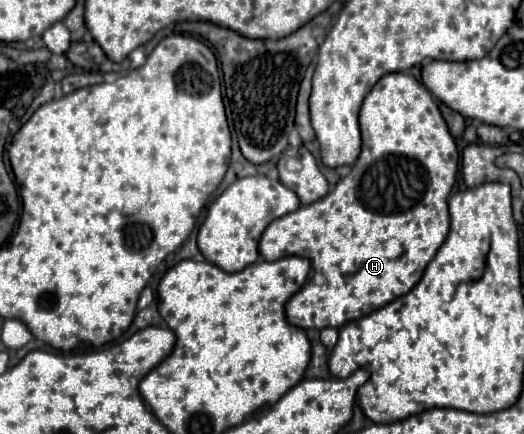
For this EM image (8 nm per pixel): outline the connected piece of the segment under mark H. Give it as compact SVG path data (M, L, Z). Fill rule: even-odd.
M405 73L383 75L363 101L359 125L363 151L351 173L323 199L275 219L259 241L259 253L265 261L277 261L289 255L311 259L315 269L313 281L297 291L285 305L287 321L301 329L341 327L351 319L365 317L375 311L375 307L379 309L407 295L419 283L427 263L435 257L449 233L447 199L455 183L459 151L437 103L423 83Z

